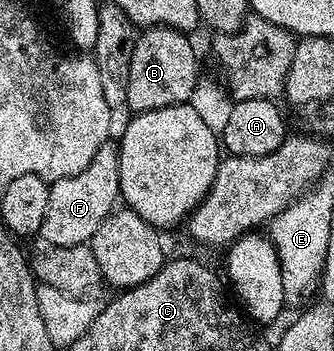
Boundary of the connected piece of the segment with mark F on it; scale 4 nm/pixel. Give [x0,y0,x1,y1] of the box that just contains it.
[40,141,121,247]

